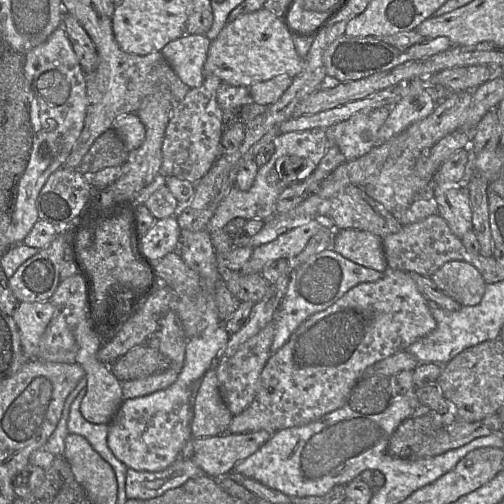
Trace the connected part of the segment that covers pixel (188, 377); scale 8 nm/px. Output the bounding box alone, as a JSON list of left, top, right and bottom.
[107,323,230,471]

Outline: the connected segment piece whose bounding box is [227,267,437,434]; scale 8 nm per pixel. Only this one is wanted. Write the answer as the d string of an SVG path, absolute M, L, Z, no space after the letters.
M387 268L376 282L361 283L347 291L327 309L307 318L287 342L272 353L260 377L260 387L252 403L235 415L228 427L231 434L259 430L276 432L306 425L347 404L353 387L367 367L405 349L432 332L437 326L428 301L408 272Z

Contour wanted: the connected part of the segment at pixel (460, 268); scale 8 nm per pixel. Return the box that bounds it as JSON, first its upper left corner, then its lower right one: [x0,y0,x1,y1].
[431,261,486,306]

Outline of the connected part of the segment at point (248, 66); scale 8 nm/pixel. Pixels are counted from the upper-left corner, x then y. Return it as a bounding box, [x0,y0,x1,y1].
[203,8,304,88]

